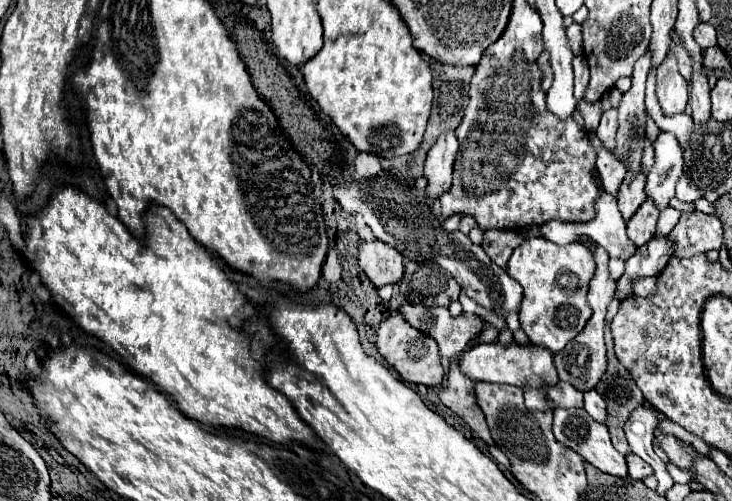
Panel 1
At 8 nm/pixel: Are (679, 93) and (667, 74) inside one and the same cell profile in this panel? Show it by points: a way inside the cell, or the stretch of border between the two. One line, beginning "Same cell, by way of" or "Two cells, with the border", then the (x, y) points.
Same cell, by way of (670, 86)

